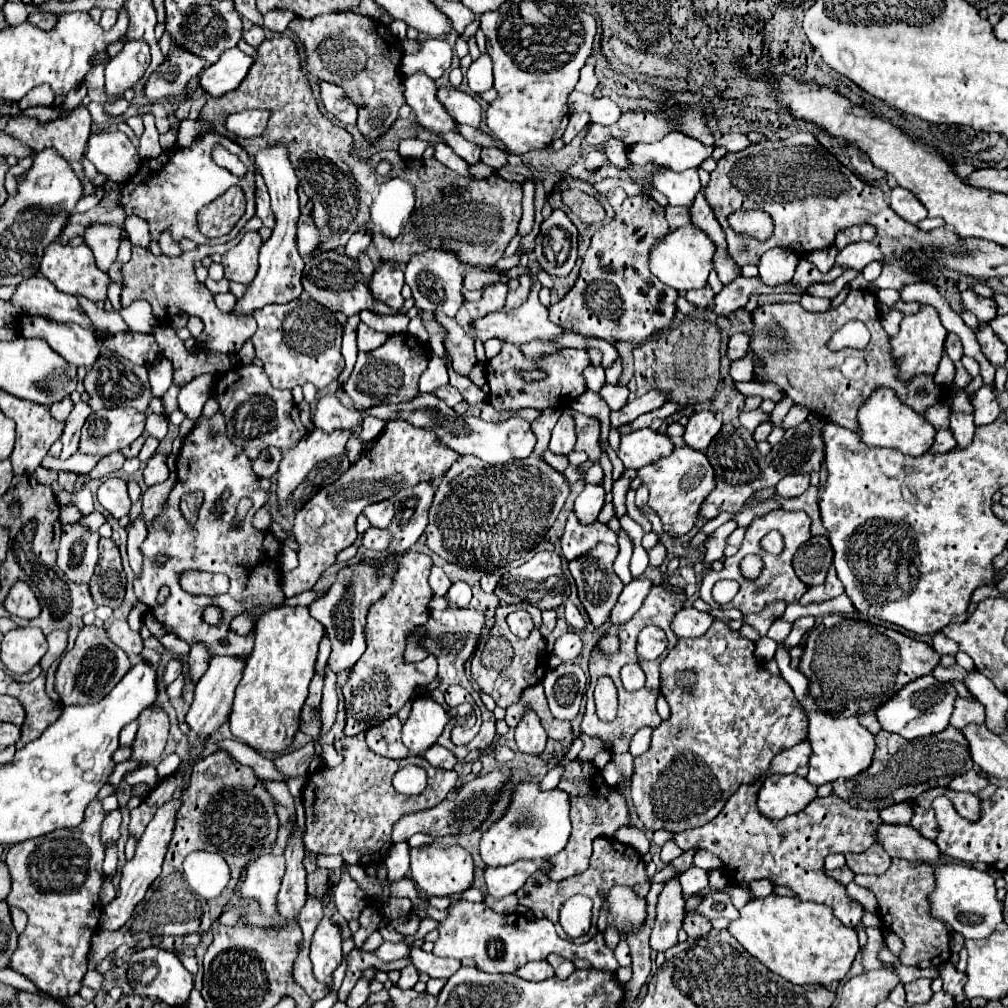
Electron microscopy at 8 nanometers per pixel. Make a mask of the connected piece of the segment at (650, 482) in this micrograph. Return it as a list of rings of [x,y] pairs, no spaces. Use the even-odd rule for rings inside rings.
[[[677,446],[671,456],[637,470],[637,476],[649,488],[649,508],[661,518],[663,530],[671,536],[683,536],[697,524],[699,506],[715,488],[713,468],[707,456],[689,446]]]

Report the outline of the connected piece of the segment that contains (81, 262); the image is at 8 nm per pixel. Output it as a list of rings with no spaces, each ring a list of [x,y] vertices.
[[[53,242],[53,244],[49,244],[49,248],[45,248],[45,256],[43,256],[39,268],[41,268],[41,274],[47,276],[61,292],[81,294],[81,296],[85,296],[93,302],[107,298],[109,276],[95,266],[95,256],[93,256],[93,252],[87,244],[81,244],[81,246],[73,248],[69,244],[61,246],[61,244]]]

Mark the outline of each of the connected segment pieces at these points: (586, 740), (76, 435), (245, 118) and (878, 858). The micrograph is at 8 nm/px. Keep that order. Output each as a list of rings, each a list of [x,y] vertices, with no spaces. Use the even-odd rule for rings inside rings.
[[[579,734],[579,738],[583,740],[583,748],[581,748],[581,754],[579,754],[581,760],[593,760],[595,754],[599,754],[599,752],[605,750],[605,746],[601,744],[601,740],[595,740],[595,738],[585,736],[585,734]]]
[[[79,401],[75,404],[69,418],[65,421],[65,428],[61,436],[61,442],[63,442],[61,458],[69,458],[71,454],[77,452],[81,429],[91,412],[91,408],[86,402]]]
[[[243,110],[237,114],[229,114],[225,120],[225,128],[229,134],[239,138],[257,138],[267,128],[269,112],[265,110]]]
[[[875,844],[861,854],[853,854],[853,852],[845,854],[845,858],[847,858],[847,866],[855,874],[885,874],[885,870],[891,864],[891,858],[881,848],[881,844]]]

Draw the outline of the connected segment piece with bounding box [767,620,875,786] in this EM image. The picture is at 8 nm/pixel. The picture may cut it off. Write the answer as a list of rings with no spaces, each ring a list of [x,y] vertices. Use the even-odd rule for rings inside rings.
[[[775,620],[769,628],[769,638],[777,640],[779,648],[777,648],[777,654],[775,654],[775,660],[779,664],[779,670],[781,670],[781,676],[789,682],[789,686],[793,688],[799,704],[805,708],[807,712],[807,718],[809,718],[809,744],[811,744],[811,760],[809,760],[809,774],[807,774],[807,780],[813,784],[813,786],[821,786],[821,784],[829,784],[829,782],[835,782],[837,778],[855,778],[857,774],[861,774],[865,768],[871,766],[873,762],[873,752],[875,752],[875,736],[863,728],[855,718],[845,718],[845,716],[827,716],[827,714],[821,714],[821,710],[813,704],[813,698],[807,696],[807,684],[809,680],[795,668],[791,668],[791,656],[789,652],[785,650],[785,640],[791,632],[793,624],[791,622],[785,622],[785,620]]]

